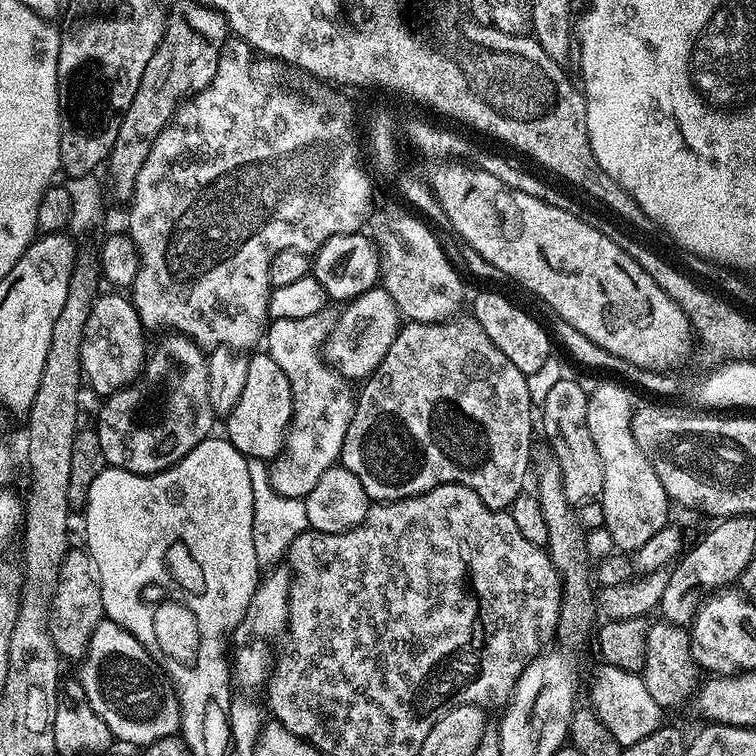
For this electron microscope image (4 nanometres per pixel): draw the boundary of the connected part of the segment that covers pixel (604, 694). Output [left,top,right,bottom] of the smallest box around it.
[588,662,666,749]

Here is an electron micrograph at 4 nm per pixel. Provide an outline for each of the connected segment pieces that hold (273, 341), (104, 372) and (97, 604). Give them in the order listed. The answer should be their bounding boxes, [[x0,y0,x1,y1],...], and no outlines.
[[266,311,357,500],[80,294,146,398],[50,550,105,661]]

